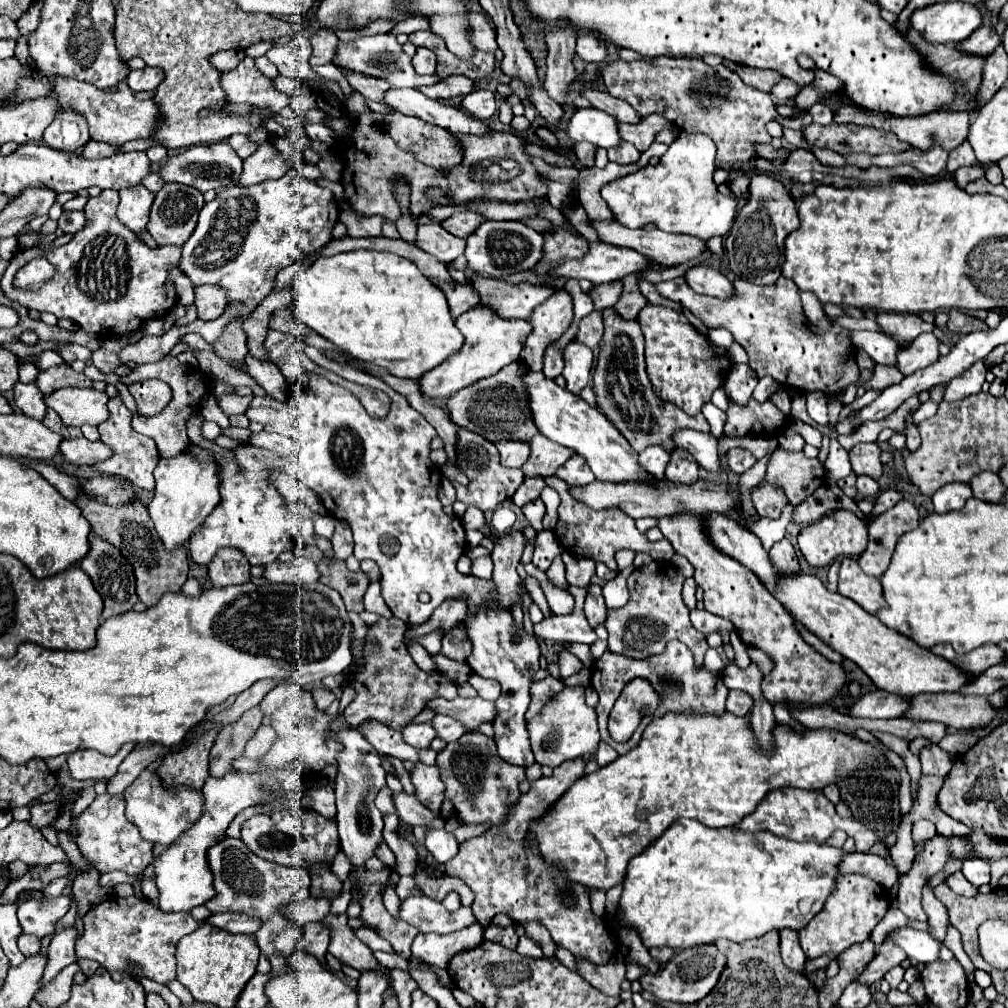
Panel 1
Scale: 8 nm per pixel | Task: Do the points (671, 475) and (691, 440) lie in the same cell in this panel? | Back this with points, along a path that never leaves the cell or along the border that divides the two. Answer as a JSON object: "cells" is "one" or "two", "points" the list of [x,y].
{"cells":"two","points":[[676,448],[683,448],[684,450],[687,450],[688,454],[692,455],[692,458],[695,460],[695,463],[697,463],[697,465],[700,468]]}

